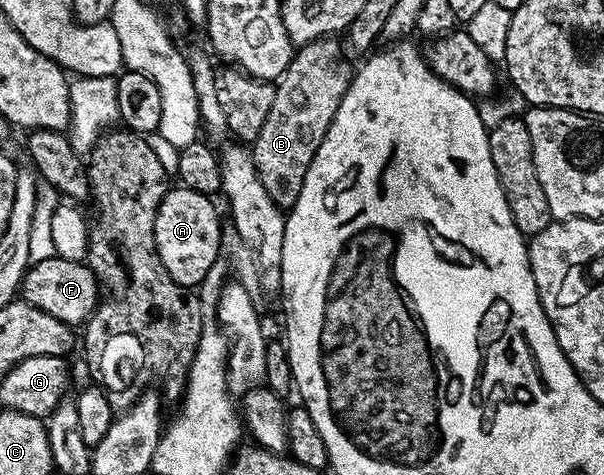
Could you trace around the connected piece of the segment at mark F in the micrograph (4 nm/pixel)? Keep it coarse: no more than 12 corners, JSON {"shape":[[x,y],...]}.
{"shape":[[58,255],[33,263],[22,300],[70,327],[100,300],[86,262]]}

